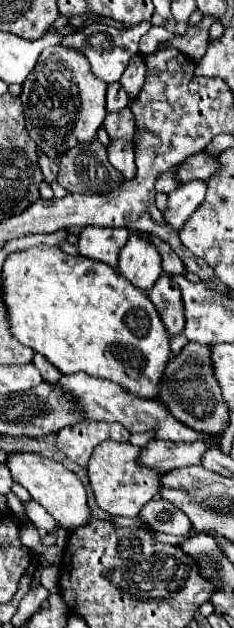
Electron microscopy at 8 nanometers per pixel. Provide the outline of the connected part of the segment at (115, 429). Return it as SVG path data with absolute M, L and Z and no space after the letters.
M112 423L68 425L56 433L56 447L64 451L74 463L86 467L92 449L106 439L128 441L128 431L122 425L112 425Z

